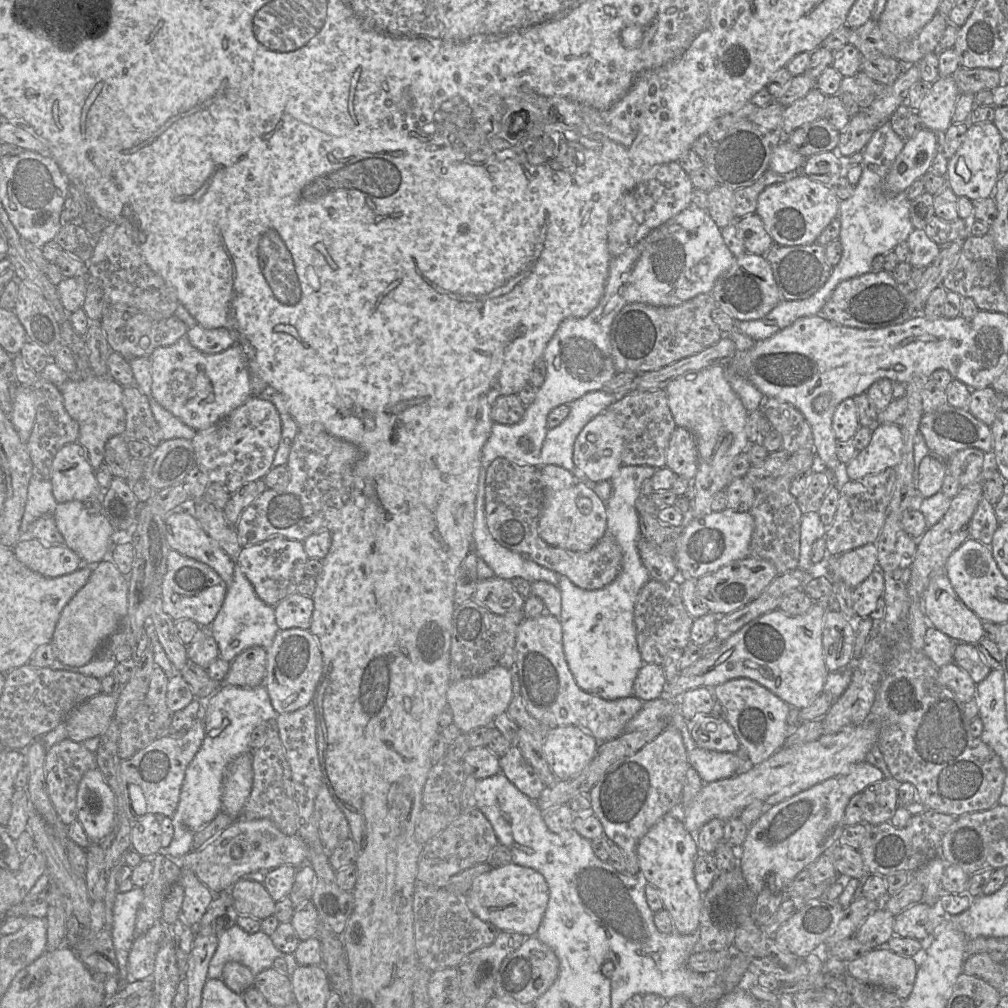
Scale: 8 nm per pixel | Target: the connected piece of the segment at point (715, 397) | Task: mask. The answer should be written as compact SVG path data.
M711 366L683 375L665 389L676 425L691 432L698 451L698 470L693 479L696 496L693 500L692 519L712 513L713 497L725 490L732 481L730 471L733 460L750 445L746 434L749 412L731 388L725 373L726 367Z

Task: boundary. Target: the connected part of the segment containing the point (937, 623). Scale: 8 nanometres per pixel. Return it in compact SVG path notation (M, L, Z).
M945 570L931 577L923 593L923 611L932 627L957 642L977 645L984 637L982 620L958 597Z

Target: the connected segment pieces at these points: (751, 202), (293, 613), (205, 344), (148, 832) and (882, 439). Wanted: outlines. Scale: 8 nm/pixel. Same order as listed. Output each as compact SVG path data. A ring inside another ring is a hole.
M770 169L753 184L734 191L734 215L737 219L756 212L759 194L772 184L781 183L795 178L803 173L790 171L785 174L777 174Z
M294 593L275 607L276 623L280 630L290 628L309 629L314 602L311 596Z
M196 324L186 337L190 344L205 354L220 353L235 344L232 334L225 328L205 328Z
M154 814L132 822L131 848L143 858L152 858L163 852L161 846L161 823Z
M882 424L872 428L868 446L856 453L847 464L841 463L842 477L849 480L862 479L888 468L894 468L901 460L903 436L897 425Z

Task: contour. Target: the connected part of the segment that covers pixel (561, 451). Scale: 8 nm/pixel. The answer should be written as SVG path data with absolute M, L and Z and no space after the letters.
M596 390L573 401L567 418L547 431L541 450L542 465L563 467L584 483L585 474L573 462L575 441L588 422L620 398L622 397Z

